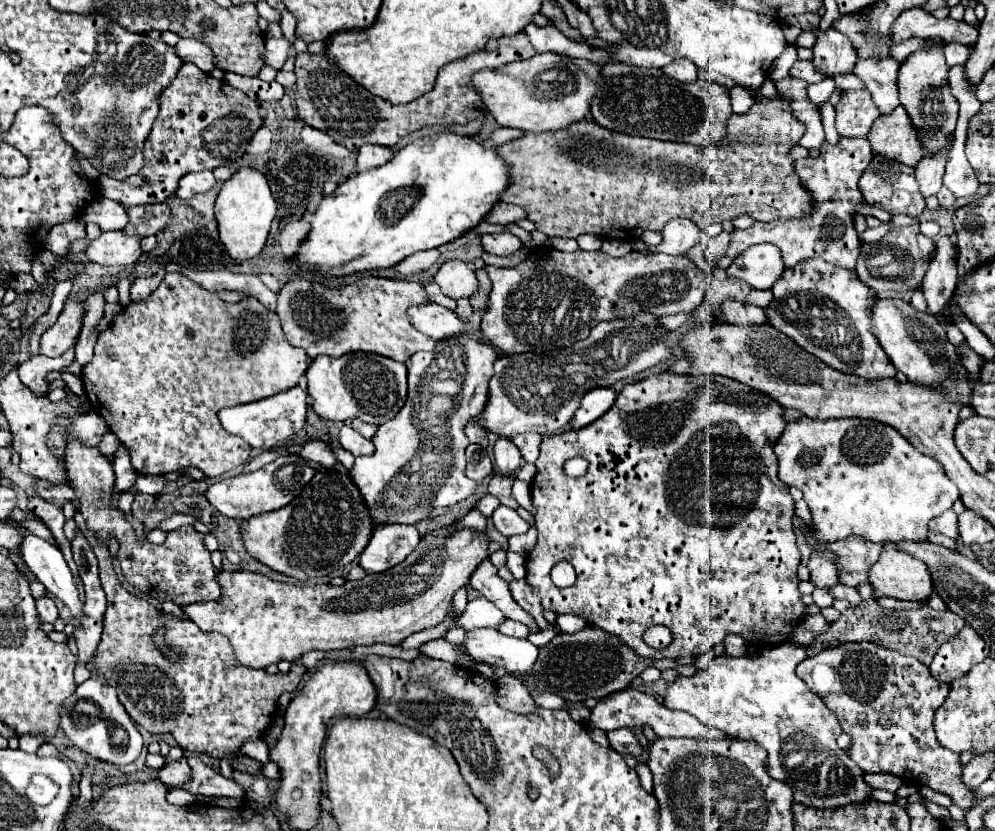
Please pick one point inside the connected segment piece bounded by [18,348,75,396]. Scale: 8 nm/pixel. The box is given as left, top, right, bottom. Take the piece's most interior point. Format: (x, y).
(32, 374)

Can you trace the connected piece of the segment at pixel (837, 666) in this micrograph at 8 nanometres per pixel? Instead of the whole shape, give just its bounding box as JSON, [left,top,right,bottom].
[796,642,976,812]

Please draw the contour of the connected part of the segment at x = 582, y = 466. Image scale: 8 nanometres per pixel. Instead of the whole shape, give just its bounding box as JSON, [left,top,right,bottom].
[564,457,588,477]

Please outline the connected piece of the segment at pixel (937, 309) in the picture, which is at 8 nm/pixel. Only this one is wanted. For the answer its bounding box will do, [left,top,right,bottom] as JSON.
[922,236,958,316]

